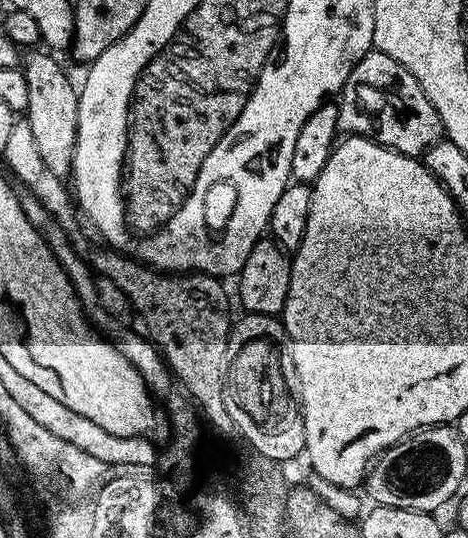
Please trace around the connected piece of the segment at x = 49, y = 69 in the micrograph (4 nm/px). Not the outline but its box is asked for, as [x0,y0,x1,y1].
[21,50,79,181]

